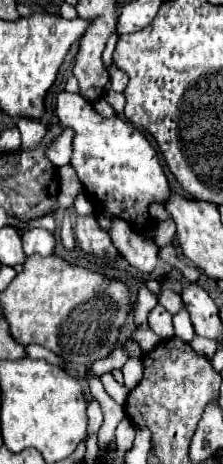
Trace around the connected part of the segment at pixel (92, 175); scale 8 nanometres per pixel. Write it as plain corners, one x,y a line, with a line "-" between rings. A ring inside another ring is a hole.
60,92
56,100
56,114
62,126
72,128
76,132
72,142
74,154
70,164
76,170
84,192
102,210
98,214
100,228
104,232
110,232
110,220
116,216
126,220
138,234
150,230
152,218
148,206
152,202
168,202
170,184
160,164
158,152
150,146
146,136
134,124
124,122
118,116
100,116
92,108
92,104
80,94

